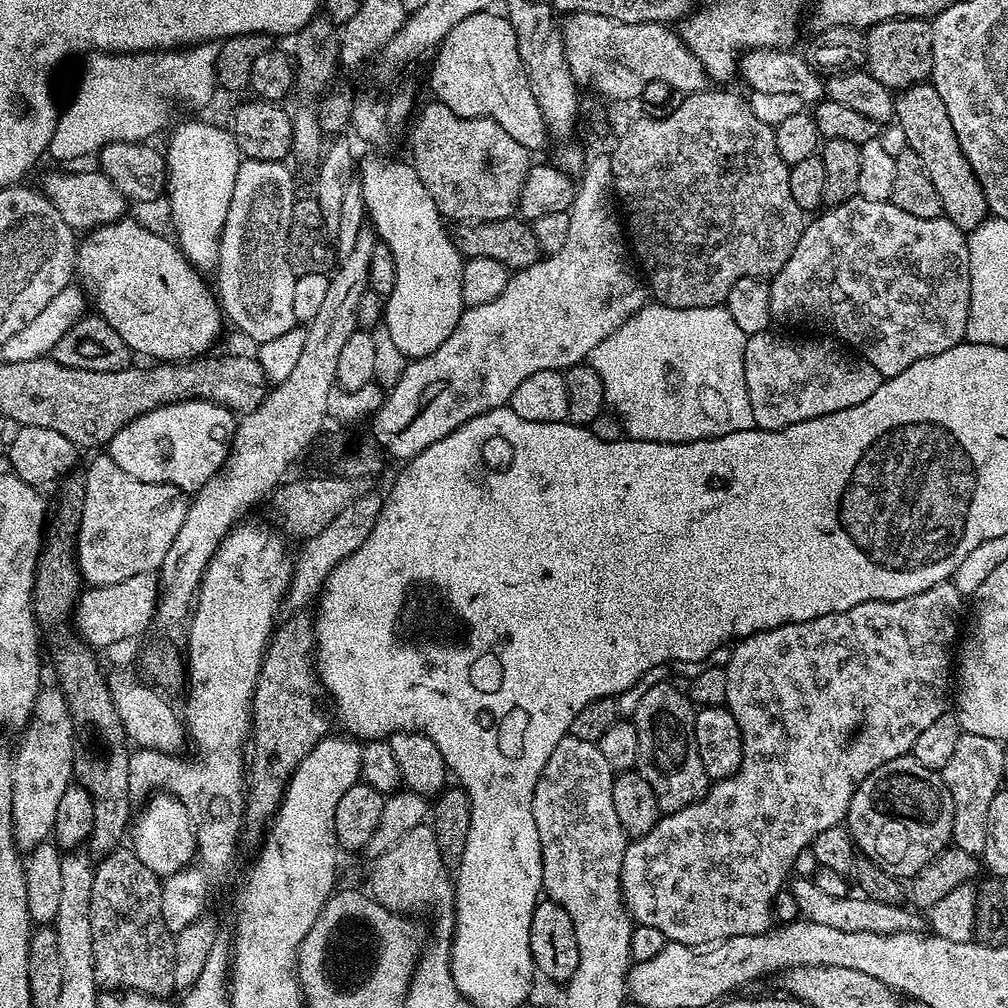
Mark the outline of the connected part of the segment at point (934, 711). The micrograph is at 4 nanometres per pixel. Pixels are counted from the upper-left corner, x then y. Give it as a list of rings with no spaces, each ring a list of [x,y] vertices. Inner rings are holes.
[[[945,582],[930,586],[930,590],[922,590],[910,598],[862,602],[845,612],[826,614],[822,618],[797,624],[783,624],[743,637],[732,648],[732,657],[724,668],[726,707],[730,714],[734,714],[734,722],[738,722],[742,734],[740,768],[733,776],[715,781],[701,800],[695,800],[693,804],[677,812],[661,815],[650,834],[635,837],[629,843],[622,858],[620,893],[624,899],[624,909],[633,921],[642,926],[654,926],[654,930],[662,930],[665,941],[693,946],[711,946],[735,936],[753,936],[769,931],[774,924],[772,900],[785,887],[784,875],[792,872],[792,863],[798,852],[811,846],[814,838],[822,834],[822,830],[837,827],[847,817],[848,807],[858,785],[870,774],[874,774],[878,766],[899,756],[909,755],[918,734],[922,734],[922,730],[931,726],[949,707],[948,675],[951,672],[953,675],[954,672],[953,652],[957,643],[956,627],[960,624],[960,603],[962,597],[958,589],[951,582]]]

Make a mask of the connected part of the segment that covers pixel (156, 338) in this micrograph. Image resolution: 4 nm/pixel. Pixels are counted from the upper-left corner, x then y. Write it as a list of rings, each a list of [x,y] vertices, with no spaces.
[[[121,218],[107,224],[101,228],[91,229],[87,233],[88,236],[79,241],[76,249],[76,266],[74,269],[75,275],[78,277],[81,285],[89,284],[92,287],[92,296],[96,299],[95,311],[102,317],[110,326],[114,326],[114,330],[118,330],[118,334],[122,334],[122,342],[126,342],[126,346],[137,357],[153,356],[151,359],[156,362],[184,362],[189,358],[200,358],[205,355],[204,352],[216,339],[220,336],[220,320],[222,321],[222,309],[218,303],[217,297],[214,295],[213,289],[203,280],[201,273],[193,268],[192,263],[184,257],[183,252],[171,239],[168,240],[164,236],[159,236],[156,232],[151,232],[144,224],[139,224],[136,220],[128,220],[129,218]]]

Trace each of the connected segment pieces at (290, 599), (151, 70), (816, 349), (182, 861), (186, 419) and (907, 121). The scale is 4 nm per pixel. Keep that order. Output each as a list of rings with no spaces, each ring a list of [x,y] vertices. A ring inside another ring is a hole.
[[[361,495],[354,500],[352,504],[340,512],[338,518],[334,520],[327,528],[324,528],[318,535],[309,537],[303,544],[302,552],[294,560],[293,580],[289,584],[286,604],[292,610],[307,609],[325,587],[329,574],[346,557],[360,548],[362,542],[373,529],[374,522],[380,513],[383,499],[378,495]],[[310,603],[310,604],[309,604]],[[309,604],[309,606],[308,606]]]
[[[205,42],[194,44],[186,48],[175,50],[157,50],[155,52],[93,52],[83,61],[84,69],[80,72],[80,81],[76,84],[76,93],[72,96],[72,104],[63,105],[62,111],[56,117],[56,129],[48,143],[47,155],[53,156],[57,162],[63,162],[70,158],[81,157],[82,154],[99,153],[100,149],[105,148],[107,144],[114,142],[126,142],[127,144],[139,144],[147,141],[148,136],[152,136],[168,120],[168,108],[164,105],[164,100],[181,100],[184,104],[193,104],[194,107],[200,108],[203,104],[208,104],[212,100],[212,95],[218,92],[216,83],[216,59],[218,58],[218,47],[215,43]]]
[[[775,330],[745,339],[744,373],[755,427],[773,432],[810,418],[834,414],[866,402],[878,390],[882,377],[870,362],[849,354],[831,339],[812,339],[816,340],[795,340],[792,336],[779,336]]]
[[[167,794],[149,795],[141,808],[144,809],[135,813],[130,824],[130,847],[136,853],[138,862],[142,862],[146,870],[161,878],[173,876],[189,867],[198,856],[191,811],[182,806],[182,802],[176,796]]]
[[[183,400],[177,404],[167,404],[161,408],[150,410],[138,418],[134,418],[107,445],[107,455],[130,478],[138,478],[143,484],[172,484],[184,494],[195,494],[200,487],[216,475],[224,467],[228,459],[232,434],[236,431],[237,421],[233,413],[220,404],[212,404],[208,400]]]
[[[925,82],[897,91],[894,99],[895,123],[900,123],[900,132],[908,143],[905,144],[907,151],[922,158],[926,174],[930,174],[930,182],[934,182],[934,190],[938,190],[944,219],[954,222],[954,226],[965,234],[972,232],[982,221],[989,219],[988,203],[966,154],[962,154],[962,146],[958,146],[958,134],[954,134],[954,122],[950,122],[942,94],[938,94],[932,83]]]

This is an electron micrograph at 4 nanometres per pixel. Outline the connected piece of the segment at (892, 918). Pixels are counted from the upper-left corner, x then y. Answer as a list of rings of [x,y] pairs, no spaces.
[[[796,878],[793,881],[793,884],[791,881],[790,890],[794,894],[794,902],[798,902],[801,917],[818,926],[830,926],[834,930],[850,930],[851,932],[873,932],[874,934],[925,931],[926,920],[919,911],[909,910],[898,904],[874,902],[859,894],[847,896],[826,894],[812,878]]]

